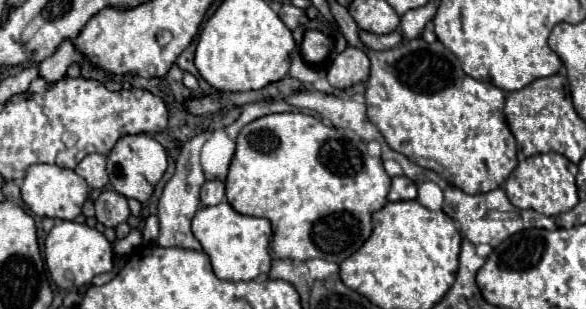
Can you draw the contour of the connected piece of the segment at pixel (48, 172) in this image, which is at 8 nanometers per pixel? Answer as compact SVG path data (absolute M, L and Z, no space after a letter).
M32 164L24 176L22 198L30 206L30 210L38 216L74 220L82 212L82 206L88 198L88 184L74 170L60 168L54 164Z

